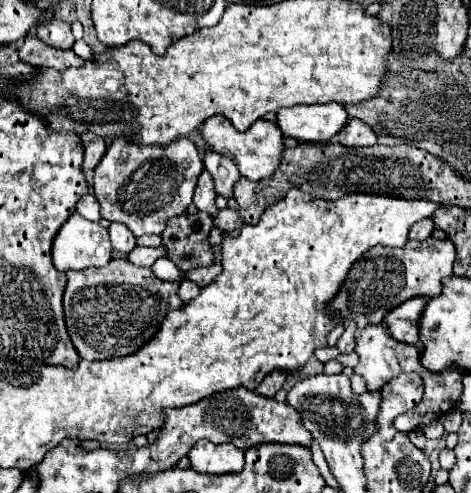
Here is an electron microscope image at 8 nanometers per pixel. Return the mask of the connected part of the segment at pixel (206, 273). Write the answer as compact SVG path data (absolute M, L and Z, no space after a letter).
M211 264L211 266L203 266L203 268L191 270L187 278L193 280L195 284L199 284L199 286L207 286L207 284L211 284L221 272L223 272L221 264Z

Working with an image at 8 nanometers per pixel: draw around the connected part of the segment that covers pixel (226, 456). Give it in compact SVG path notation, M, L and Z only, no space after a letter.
M199 440L191 452L189 460L193 470L201 474L235 474L245 466L243 452L231 444L211 444L209 440Z

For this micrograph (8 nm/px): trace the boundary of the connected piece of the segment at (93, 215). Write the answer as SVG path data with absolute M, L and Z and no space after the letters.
M87 194L79 200L77 204L77 212L87 218L87 220L93 220L93 222L99 222L101 220L101 214L99 214L99 202L95 200L93 194Z

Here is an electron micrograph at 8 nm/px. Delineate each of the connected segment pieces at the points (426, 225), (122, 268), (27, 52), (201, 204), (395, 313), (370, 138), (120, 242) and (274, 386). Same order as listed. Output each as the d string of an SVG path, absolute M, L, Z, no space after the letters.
M423 218L423 220L419 220L419 222L415 222L415 224L411 226L409 238L411 238L411 240L427 240L427 238L433 234L433 230L435 230L433 218Z
M125 258L111 260L103 268L67 272L63 308L79 356L83 360L113 360L135 354L157 334L167 312L183 308L177 288L179 282L159 280L151 268L135 266Z
M35 32L27 36L23 46L19 46L19 58L23 62L29 62L35 68L55 68L55 70L65 70L69 66L83 66L85 60L79 58L73 50L55 50L47 44L43 44Z
M203 170L201 176L199 176L199 182L197 182L197 186L195 186L193 204L195 204L201 212L207 212L209 216L215 218L217 212L219 212L219 208L217 208L217 204L215 204L215 196L217 196L217 192L215 192L215 182L213 182L211 174L209 174L207 170Z
M415 298L403 302L399 308L391 310L385 316L391 336L399 342L413 344L421 354L423 354L423 342L419 340L419 322L425 306L427 306L427 298Z
M351 118L347 128L339 132L339 142L343 146L373 146L377 144L377 134L359 118Z
M111 224L109 226L109 236L111 236L111 244L115 250L129 254L135 248L135 236L131 230L125 228L125 224Z
M275 370L275 372L271 372L271 374L267 374L265 378L263 378L263 382L255 388L255 392L261 392L261 394L265 394L265 396L275 396L279 390L281 390L281 386L283 386L283 382L287 380L287 376L289 376L289 372L287 370Z

